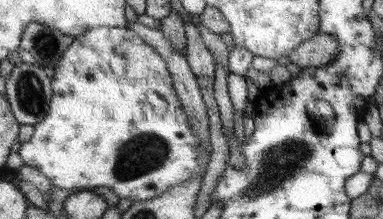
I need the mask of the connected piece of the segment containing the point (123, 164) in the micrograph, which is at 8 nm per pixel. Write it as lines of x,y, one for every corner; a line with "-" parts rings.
128,26
120,28
94,27
77,36
51,73
53,95
49,100
48,114
42,121
34,125
34,134
30,140
21,143
17,153
20,154
26,166
32,166
42,172
51,180
53,186
65,190
73,188
91,190
94,187
104,187
112,190
120,199
130,198
133,202
140,202
140,200
160,197
162,194
168,193
168,190
184,185
196,176
196,170
198,170
198,161
196,160
200,158
200,141
194,135
186,111
180,104
180,99
178,99
173,87
173,78
166,67
164,58
154,48
143,42
140,36

